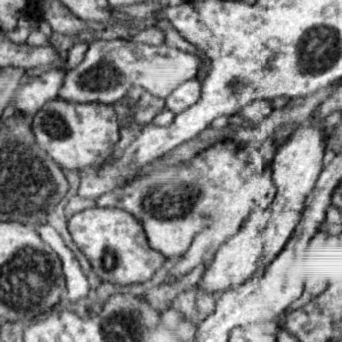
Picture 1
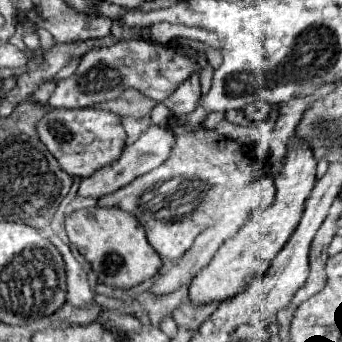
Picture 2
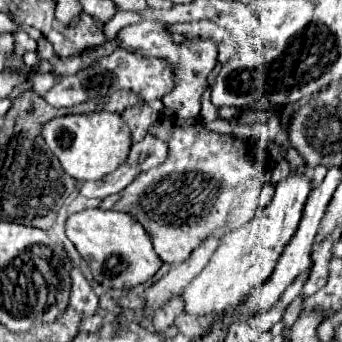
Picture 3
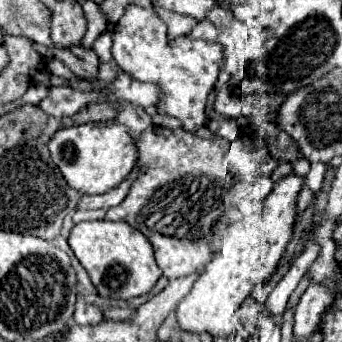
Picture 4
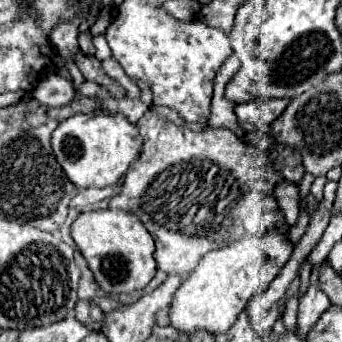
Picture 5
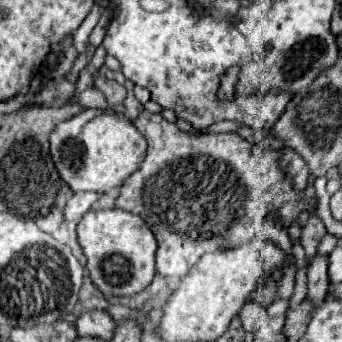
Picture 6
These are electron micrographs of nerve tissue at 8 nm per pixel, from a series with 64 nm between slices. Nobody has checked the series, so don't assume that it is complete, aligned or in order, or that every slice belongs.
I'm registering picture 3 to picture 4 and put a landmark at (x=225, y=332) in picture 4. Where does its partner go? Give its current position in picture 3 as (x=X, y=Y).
(x=225, y=322)

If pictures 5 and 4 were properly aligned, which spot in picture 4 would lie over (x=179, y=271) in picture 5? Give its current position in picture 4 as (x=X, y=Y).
(x=179, y=281)

